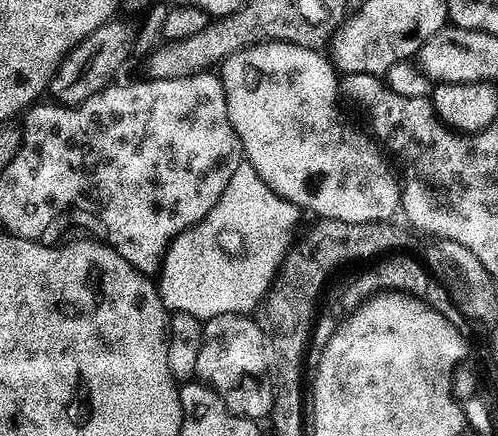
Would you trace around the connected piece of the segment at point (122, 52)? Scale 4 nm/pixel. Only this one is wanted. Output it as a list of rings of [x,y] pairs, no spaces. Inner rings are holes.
[[[111,21],[96,29],[64,56],[62,64],[50,79],[48,95],[51,100],[63,105],[81,103],[92,93],[103,91],[115,82],[114,74],[125,65],[126,58],[130,55],[130,43],[132,47],[136,39],[133,26],[130,28],[128,24],[118,22]]]

